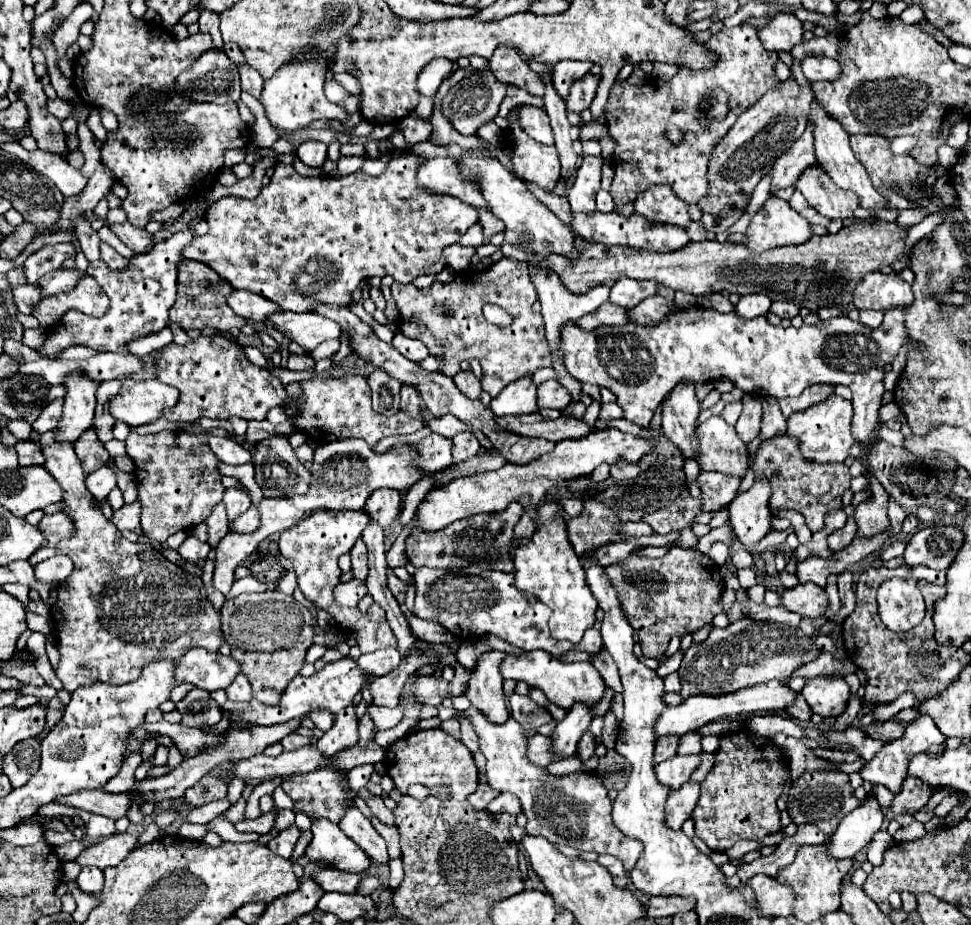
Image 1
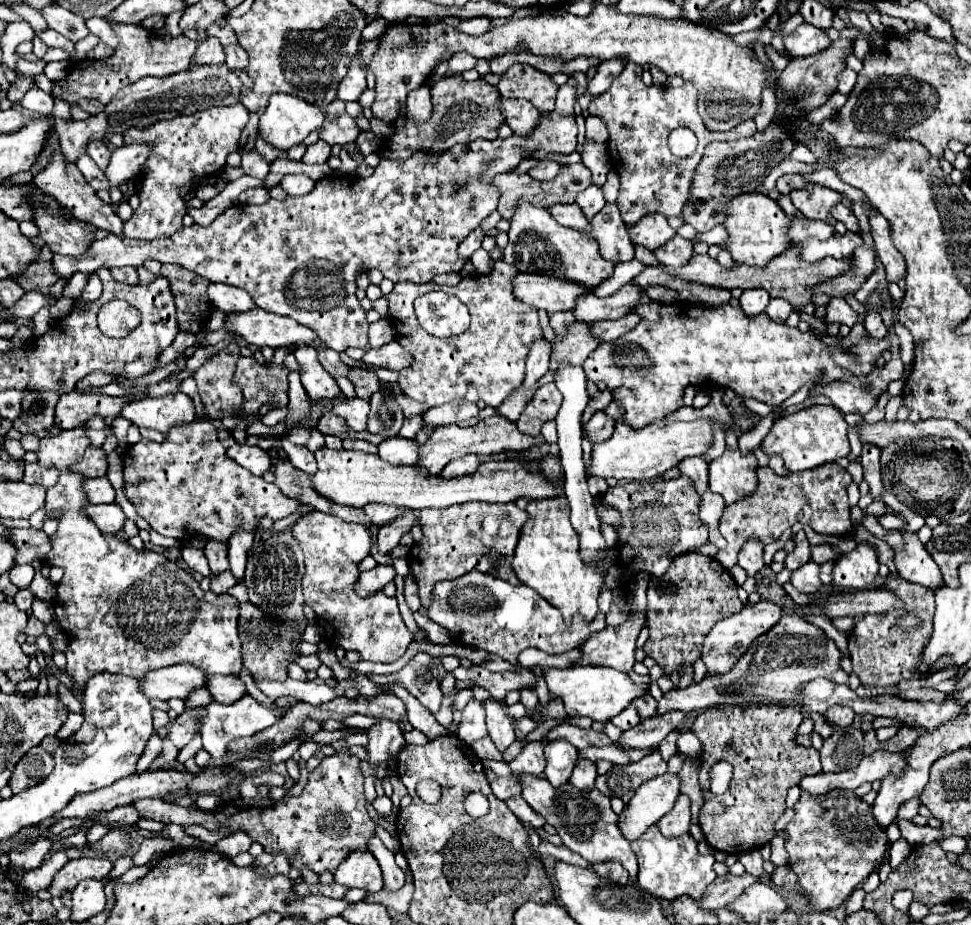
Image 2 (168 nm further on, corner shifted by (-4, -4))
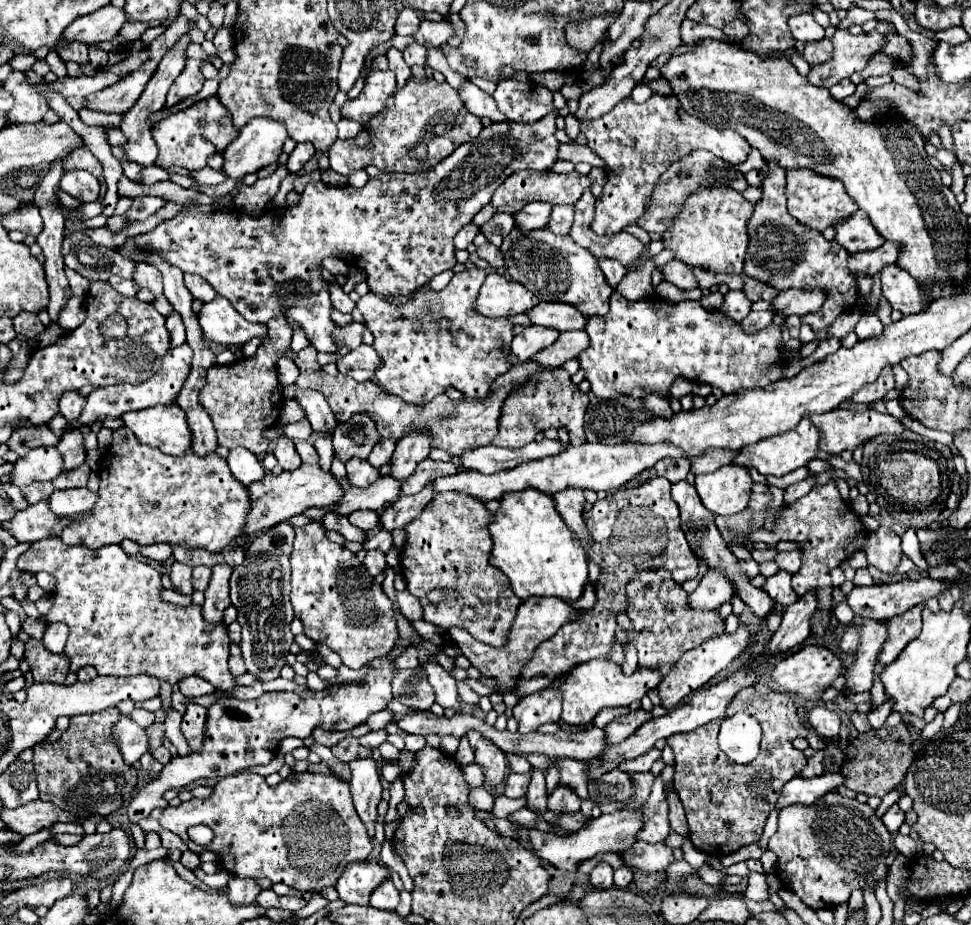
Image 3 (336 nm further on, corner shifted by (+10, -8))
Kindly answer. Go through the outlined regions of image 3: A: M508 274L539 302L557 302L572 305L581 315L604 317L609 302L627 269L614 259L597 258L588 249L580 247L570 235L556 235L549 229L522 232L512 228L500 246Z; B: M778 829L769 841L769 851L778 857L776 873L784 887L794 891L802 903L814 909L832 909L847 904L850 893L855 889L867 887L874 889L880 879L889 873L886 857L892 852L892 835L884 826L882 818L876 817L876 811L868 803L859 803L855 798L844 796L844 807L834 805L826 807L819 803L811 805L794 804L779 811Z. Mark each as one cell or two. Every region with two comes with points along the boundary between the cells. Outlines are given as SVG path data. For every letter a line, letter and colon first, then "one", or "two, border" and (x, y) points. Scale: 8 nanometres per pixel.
A: two, border (599, 258), (599, 268), (612, 290)
B: one

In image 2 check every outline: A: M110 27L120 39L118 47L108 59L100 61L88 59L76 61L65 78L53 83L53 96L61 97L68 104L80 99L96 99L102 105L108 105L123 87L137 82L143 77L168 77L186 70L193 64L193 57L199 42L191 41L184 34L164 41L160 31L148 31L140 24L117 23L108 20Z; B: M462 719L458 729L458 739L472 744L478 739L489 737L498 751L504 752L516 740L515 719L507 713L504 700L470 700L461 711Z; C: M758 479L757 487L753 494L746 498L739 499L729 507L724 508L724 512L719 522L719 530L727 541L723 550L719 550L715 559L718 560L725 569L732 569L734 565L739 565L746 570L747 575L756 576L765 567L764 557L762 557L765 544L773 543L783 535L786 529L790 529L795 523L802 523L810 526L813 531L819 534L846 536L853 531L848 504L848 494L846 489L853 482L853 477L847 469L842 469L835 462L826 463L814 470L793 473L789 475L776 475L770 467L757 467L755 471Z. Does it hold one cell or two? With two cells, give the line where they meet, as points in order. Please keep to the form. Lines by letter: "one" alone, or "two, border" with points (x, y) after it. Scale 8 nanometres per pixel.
A: one
B: two, border (481, 701), (484, 719), (488, 736)
C: two, border (764, 544), (758, 539), (751, 537), (738, 551), (737, 563)

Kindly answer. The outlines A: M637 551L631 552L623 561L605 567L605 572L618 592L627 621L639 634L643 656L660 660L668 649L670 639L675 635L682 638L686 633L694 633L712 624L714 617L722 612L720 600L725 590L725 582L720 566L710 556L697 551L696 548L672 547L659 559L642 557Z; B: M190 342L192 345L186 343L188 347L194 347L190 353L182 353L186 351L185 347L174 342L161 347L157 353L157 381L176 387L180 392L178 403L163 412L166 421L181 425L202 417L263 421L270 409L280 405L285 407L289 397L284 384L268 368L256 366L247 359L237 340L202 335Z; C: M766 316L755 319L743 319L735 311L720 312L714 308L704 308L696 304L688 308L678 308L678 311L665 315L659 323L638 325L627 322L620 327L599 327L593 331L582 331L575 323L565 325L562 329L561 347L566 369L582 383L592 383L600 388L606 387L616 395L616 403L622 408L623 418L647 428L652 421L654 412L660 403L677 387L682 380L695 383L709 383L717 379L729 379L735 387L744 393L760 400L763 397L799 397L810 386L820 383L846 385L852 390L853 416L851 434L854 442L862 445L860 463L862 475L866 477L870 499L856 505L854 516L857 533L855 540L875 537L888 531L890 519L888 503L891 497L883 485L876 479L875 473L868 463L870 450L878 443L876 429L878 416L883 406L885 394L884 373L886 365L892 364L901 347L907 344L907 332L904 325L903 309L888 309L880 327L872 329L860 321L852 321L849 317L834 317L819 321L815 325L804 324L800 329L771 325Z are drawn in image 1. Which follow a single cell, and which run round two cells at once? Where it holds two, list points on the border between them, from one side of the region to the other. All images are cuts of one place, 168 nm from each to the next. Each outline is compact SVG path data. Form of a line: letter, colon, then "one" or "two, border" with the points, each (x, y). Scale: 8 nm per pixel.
A: one
B: one
C: one

